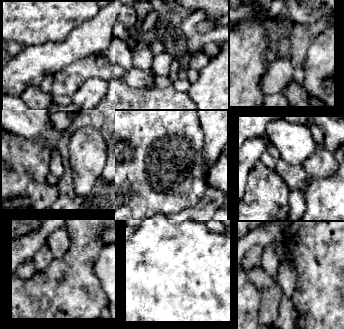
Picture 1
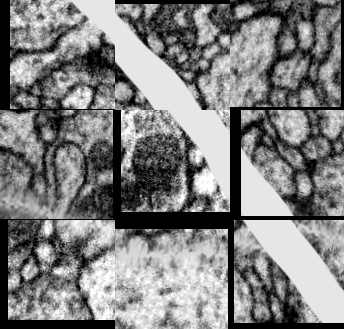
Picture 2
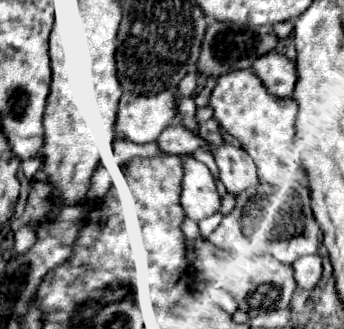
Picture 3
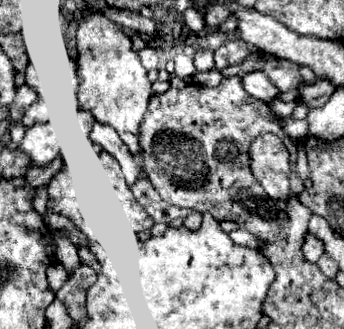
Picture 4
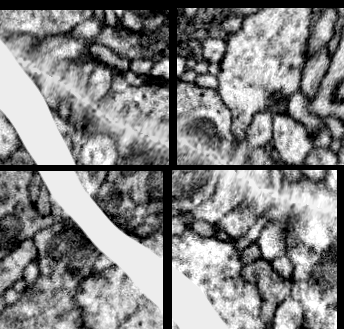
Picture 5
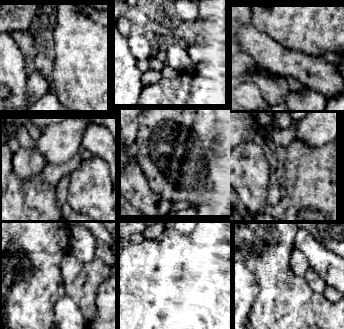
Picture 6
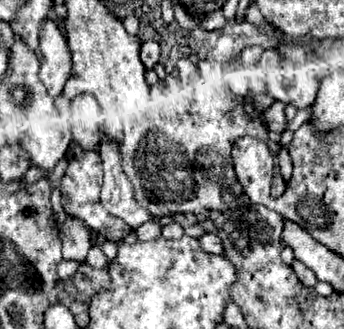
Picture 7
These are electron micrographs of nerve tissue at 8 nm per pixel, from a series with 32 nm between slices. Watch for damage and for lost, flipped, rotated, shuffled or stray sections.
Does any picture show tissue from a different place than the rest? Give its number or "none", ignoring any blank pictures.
3

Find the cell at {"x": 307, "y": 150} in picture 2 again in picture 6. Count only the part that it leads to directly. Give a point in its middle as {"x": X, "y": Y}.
{"x": 27, "y": 162}

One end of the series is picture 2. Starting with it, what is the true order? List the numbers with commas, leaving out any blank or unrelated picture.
2, 1, 4, 6, 5, 7

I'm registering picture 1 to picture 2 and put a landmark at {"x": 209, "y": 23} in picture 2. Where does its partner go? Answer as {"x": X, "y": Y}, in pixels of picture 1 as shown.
{"x": 196, "y": 34}

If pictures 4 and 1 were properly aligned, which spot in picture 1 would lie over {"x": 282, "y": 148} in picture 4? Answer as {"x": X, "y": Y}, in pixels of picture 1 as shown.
{"x": 72, "y": 140}

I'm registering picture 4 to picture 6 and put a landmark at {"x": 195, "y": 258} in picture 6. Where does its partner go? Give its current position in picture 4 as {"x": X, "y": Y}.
{"x": 200, "y": 256}

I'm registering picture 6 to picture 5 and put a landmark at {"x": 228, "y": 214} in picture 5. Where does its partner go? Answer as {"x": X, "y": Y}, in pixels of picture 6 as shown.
{"x": 133, "y": 208}

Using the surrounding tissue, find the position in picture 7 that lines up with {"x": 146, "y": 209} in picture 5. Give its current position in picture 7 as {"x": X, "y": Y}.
{"x": 195, "y": 209}

